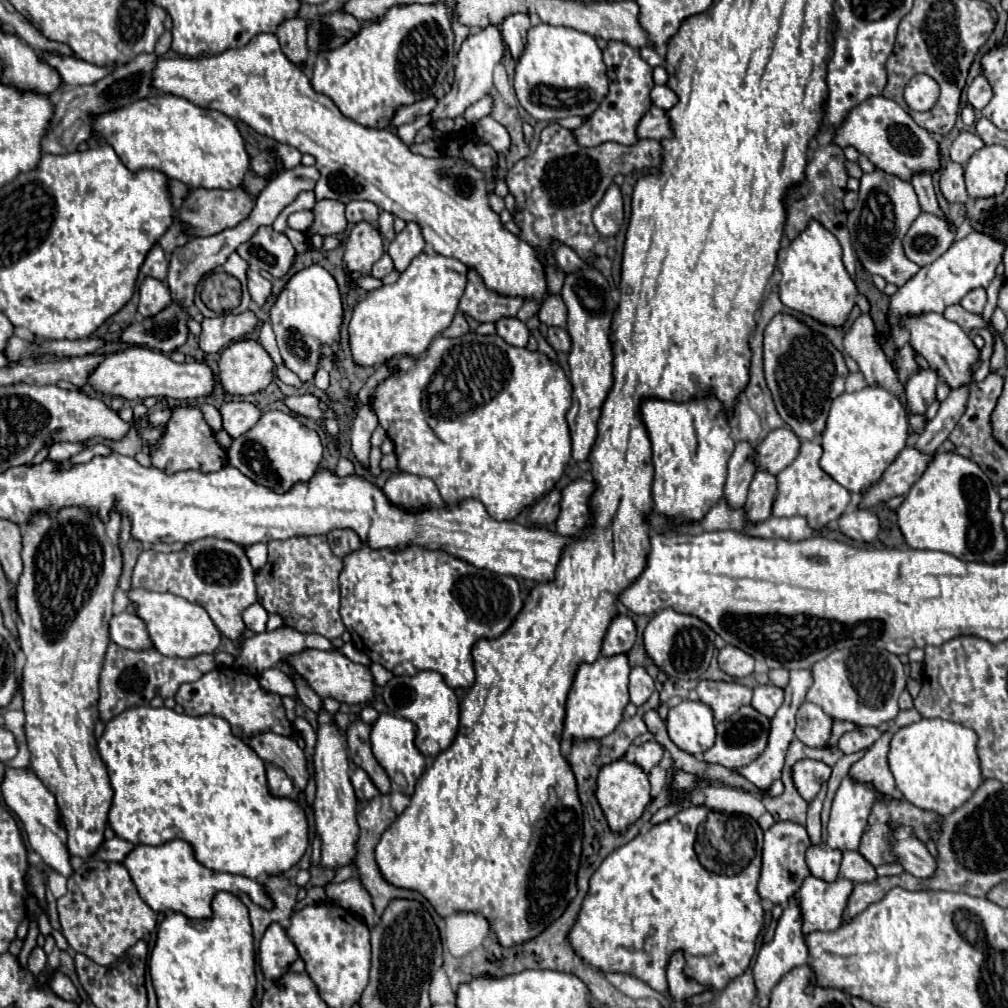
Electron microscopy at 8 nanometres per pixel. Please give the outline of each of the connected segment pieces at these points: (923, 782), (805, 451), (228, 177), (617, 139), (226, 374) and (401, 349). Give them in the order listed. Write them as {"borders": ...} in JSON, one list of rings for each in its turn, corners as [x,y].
{"borders":[[[[920,719],[894,733],[888,753],[890,771],[896,787],[912,805],[934,811],[940,817],[956,811],[984,783],[976,753],[976,733],[960,723],[946,719]]],[[[804,441],[800,447],[798,457],[794,463],[790,463],[784,471],[780,471],[778,477],[778,495],[772,507],[772,515],[776,517],[792,517],[792,515],[802,515],[808,519],[810,527],[822,529],[830,521],[836,521],[848,507],[850,503],[850,491],[836,483],[828,473],[822,471],[820,467],[820,457],[822,457],[822,445],[818,441]]],[[[176,95],[146,97],[106,113],[94,121],[94,135],[104,137],[128,169],[158,169],[168,179],[178,179],[190,187],[236,189],[250,169],[250,157],[236,123],[220,111],[202,109]]],[[[610,41],[602,53],[604,63],[608,67],[608,97],[604,97],[600,109],[588,115],[578,129],[572,129],[572,133],[576,133],[578,145],[584,147],[596,147],[608,141],[620,145],[634,145],[638,143],[636,125],[640,123],[640,117],[644,117],[644,113],[648,113],[648,109],[652,107],[650,91],[654,87],[652,81],[654,69],[642,59],[638,49],[624,45],[624,41]]],[[[236,341],[220,353],[218,383],[226,395],[254,395],[274,379],[274,363],[256,341]]],[[[420,253],[412,259],[408,269],[400,273],[396,283],[370,291],[368,297],[354,307],[348,327],[354,361],[358,365],[372,367],[376,363],[384,363],[388,357],[424,353],[432,339],[452,323],[468,283],[466,273],[468,267],[462,261],[444,255]]]]}

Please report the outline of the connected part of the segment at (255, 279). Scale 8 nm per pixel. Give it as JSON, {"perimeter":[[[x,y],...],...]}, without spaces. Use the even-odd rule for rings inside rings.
{"perimeter":[[[248,269],[248,291],[250,291],[252,301],[258,307],[262,307],[266,303],[266,299],[270,297],[270,293],[272,293],[272,283],[268,279],[264,279],[258,271]]]}

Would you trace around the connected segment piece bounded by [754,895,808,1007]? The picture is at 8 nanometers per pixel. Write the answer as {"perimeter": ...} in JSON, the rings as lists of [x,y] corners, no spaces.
{"perimeter":[[[794,895],[782,917],[778,919],[778,927],[774,933],[774,939],[768,945],[762,945],[756,963],[754,963],[754,979],[756,979],[756,989],[758,989],[758,999],[762,1007],[768,1007],[768,999],[770,999],[770,991],[772,987],[794,967],[802,967],[808,963],[808,949],[804,945],[804,933],[802,933],[802,913],[800,913],[800,899]]]}

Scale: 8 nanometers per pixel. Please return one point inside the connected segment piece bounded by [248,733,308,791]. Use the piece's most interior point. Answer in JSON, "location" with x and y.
{"location":[282,751]}

